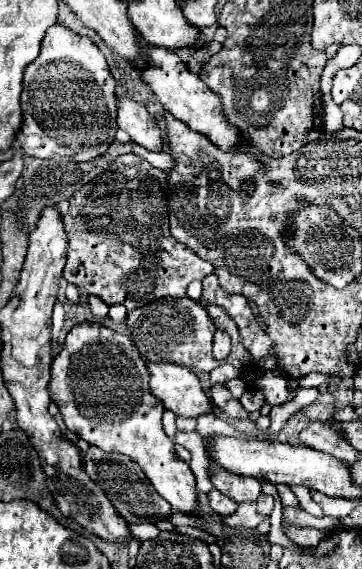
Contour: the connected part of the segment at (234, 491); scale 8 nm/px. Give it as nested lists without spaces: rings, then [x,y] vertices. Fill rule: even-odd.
[[[210,463],[208,475],[210,475],[212,485],[220,493],[232,497],[236,503],[256,499],[260,495],[260,491],[262,491],[260,489],[262,487],[260,479],[256,481],[256,479],[248,479],[244,475],[232,475],[230,471],[224,471],[224,467],[220,467],[218,463]]]

